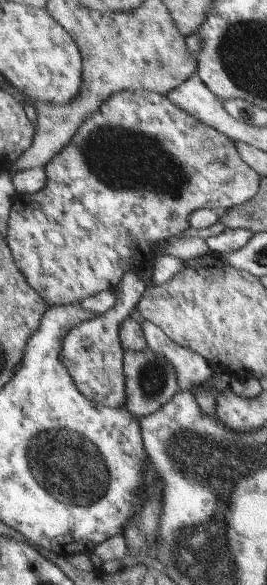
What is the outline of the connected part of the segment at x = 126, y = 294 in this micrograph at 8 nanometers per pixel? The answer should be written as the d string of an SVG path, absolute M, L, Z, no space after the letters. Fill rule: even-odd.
M134 272L126 274L121 286L115 292L117 303L114 308L108 310L96 318L82 321L75 326L64 338L61 346L61 362L72 376L77 389L87 399L91 399L98 405L110 408L125 406L125 350L121 342L120 330L123 321L129 317L129 313L138 304L139 298L145 291L146 282L143 276Z

